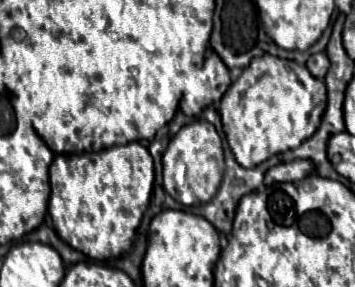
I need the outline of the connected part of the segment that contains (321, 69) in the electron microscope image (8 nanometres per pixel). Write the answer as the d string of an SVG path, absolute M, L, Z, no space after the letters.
M325 53L315 54L307 60L307 68L309 72L315 76L315 78L323 78L327 74L327 68L329 68L329 60Z

